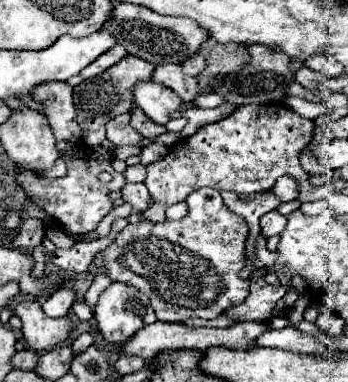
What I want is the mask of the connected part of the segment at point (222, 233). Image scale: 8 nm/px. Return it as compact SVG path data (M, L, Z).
M200 188L186 198L188 214L182 220L164 220L138 224L128 224L116 240L102 252L104 270L114 282L126 282L142 290L154 308L154 314L162 322L178 322L190 316L196 318L216 318L226 308L236 306L248 296L248 280L240 278L240 270L246 264L244 240L248 236L248 224L242 216L234 214L224 202L218 190Z

